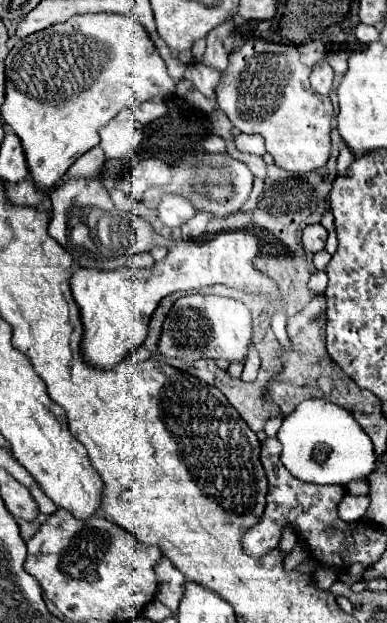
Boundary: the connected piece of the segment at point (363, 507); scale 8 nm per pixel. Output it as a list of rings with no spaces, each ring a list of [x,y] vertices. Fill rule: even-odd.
[[[347,494],[339,504],[339,516],[345,522],[353,522],[353,520],[359,520],[361,516],[365,516],[367,508],[369,508],[369,494],[367,496],[351,496],[351,494]]]

